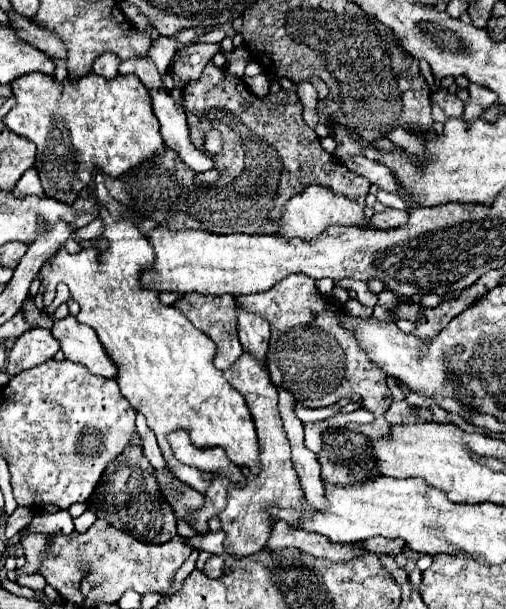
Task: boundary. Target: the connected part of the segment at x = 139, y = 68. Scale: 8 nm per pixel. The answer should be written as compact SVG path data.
M147 56L143 60L125 60L125 62L121 62L119 64L119 74L121 76L135 74L147 90L167 90L159 70L155 68L155 64Z

